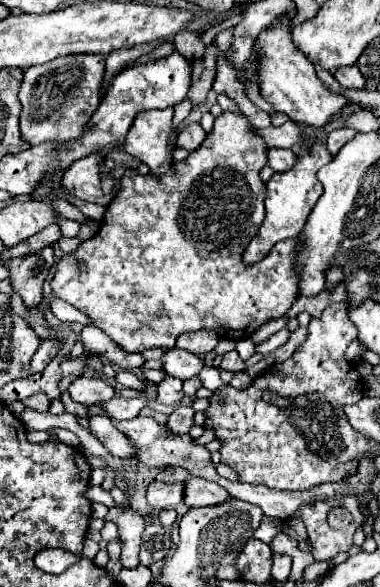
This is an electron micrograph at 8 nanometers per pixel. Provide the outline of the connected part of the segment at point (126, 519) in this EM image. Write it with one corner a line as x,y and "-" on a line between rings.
113,507
109,510
106,520
112,521
118,526
118,534
120,534
120,542
122,542
122,556
120,556
122,566
136,568
142,532
146,528
144,516
132,508

